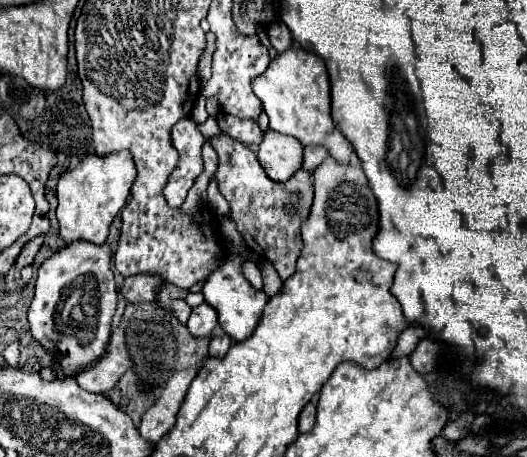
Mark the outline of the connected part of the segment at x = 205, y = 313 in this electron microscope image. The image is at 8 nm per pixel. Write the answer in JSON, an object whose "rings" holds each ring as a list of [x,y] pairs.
{"rings":[[[202,303],[196,309],[192,309],[186,325],[194,337],[208,337],[212,329],[218,325],[218,315],[208,303]]]}

